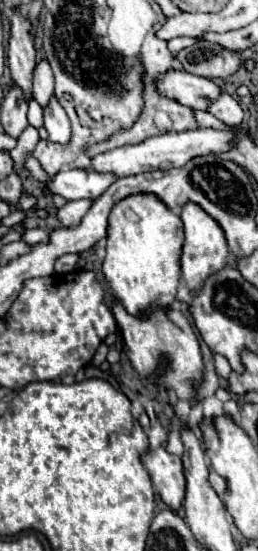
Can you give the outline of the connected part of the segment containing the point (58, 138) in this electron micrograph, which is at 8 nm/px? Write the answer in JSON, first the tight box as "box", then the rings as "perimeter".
{"box":[44,97,70,143],"perimeter":[[[56,97],[50,99],[48,107],[44,109],[44,127],[48,131],[48,139],[56,143],[68,143],[70,141],[70,121],[62,105],[58,103]]]}

